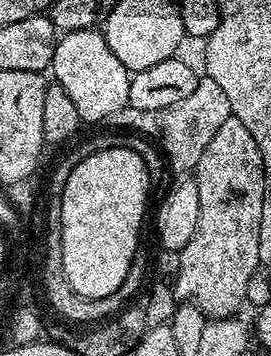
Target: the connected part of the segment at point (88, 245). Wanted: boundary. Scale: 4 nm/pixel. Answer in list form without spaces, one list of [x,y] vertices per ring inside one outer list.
[[[113,148],[99,150],[98,153],[91,154],[87,158],[83,158],[78,165],[69,168],[69,176],[66,178],[66,184],[63,186],[61,204],[62,214],[59,217],[61,226],[61,257],[63,258],[63,274],[65,275],[65,282],[69,284],[71,290],[75,294],[81,295],[84,300],[94,300],[95,298],[107,298],[108,296],[116,297],[117,291],[120,288],[126,287],[129,271],[133,255],[139,250],[137,239],[141,236],[141,223],[145,220],[145,203],[149,200],[149,182],[151,183],[151,175],[149,173],[149,166],[145,164],[143,158],[131,149]]]

